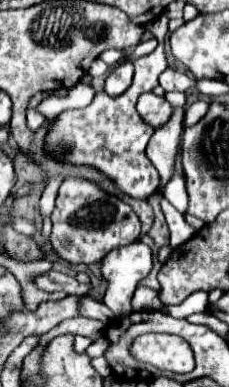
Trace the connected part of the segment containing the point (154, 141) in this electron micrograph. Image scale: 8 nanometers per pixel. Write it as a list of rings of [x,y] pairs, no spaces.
[[[174,107],[170,119],[154,129],[154,135],[150,137],[150,143],[146,149],[146,155],[150,157],[150,161],[154,163],[154,167],[158,169],[158,173],[162,177],[160,191],[164,189],[164,185],[168,183],[168,179],[172,175],[174,157],[176,157],[180,133],[182,133],[182,121],[184,121],[184,109]]]

